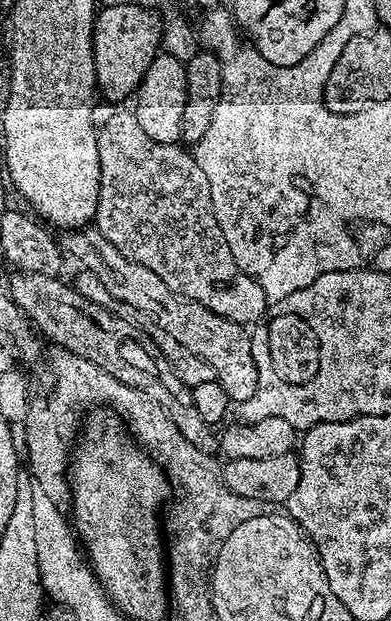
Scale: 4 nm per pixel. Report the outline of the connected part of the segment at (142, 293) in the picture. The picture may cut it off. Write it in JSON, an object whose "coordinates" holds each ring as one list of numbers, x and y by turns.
{"coordinates":[[70,229,61,236,60,246,67,256,70,255,85,270,96,273,108,293,112,293,119,304,131,307,134,311,143,311,154,318,153,322,168,337,176,337,188,353,196,353,212,369,216,369,216,382,228,393,231,404,237,405,248,401,258,388,258,370,256,361,252,361,252,345,250,331,243,324,228,321,228,317,220,317,212,313,212,309,204,309,204,305,194,303,191,299,183,299,175,291,170,291,152,269,144,269,144,265,136,265,136,261,128,261,112,241,108,241,96,229]]}

